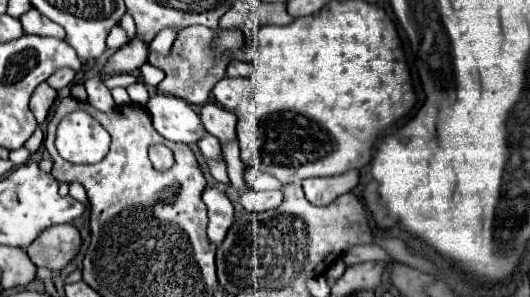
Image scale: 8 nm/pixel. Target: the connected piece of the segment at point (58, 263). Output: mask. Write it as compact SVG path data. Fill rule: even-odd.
M58 224L42 232L42 236L30 244L28 256L36 266L62 270L80 252L80 246L80 232L72 224Z

